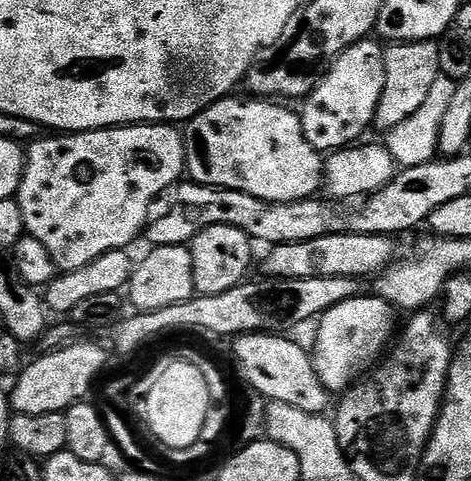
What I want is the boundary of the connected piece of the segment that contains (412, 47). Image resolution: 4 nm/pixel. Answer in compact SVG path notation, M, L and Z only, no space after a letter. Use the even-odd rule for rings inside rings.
M395 42L384 47L385 83L383 96L379 96L379 108L373 117L373 126L387 132L403 124L427 100L435 80L442 77L440 70L441 47L432 42Z

